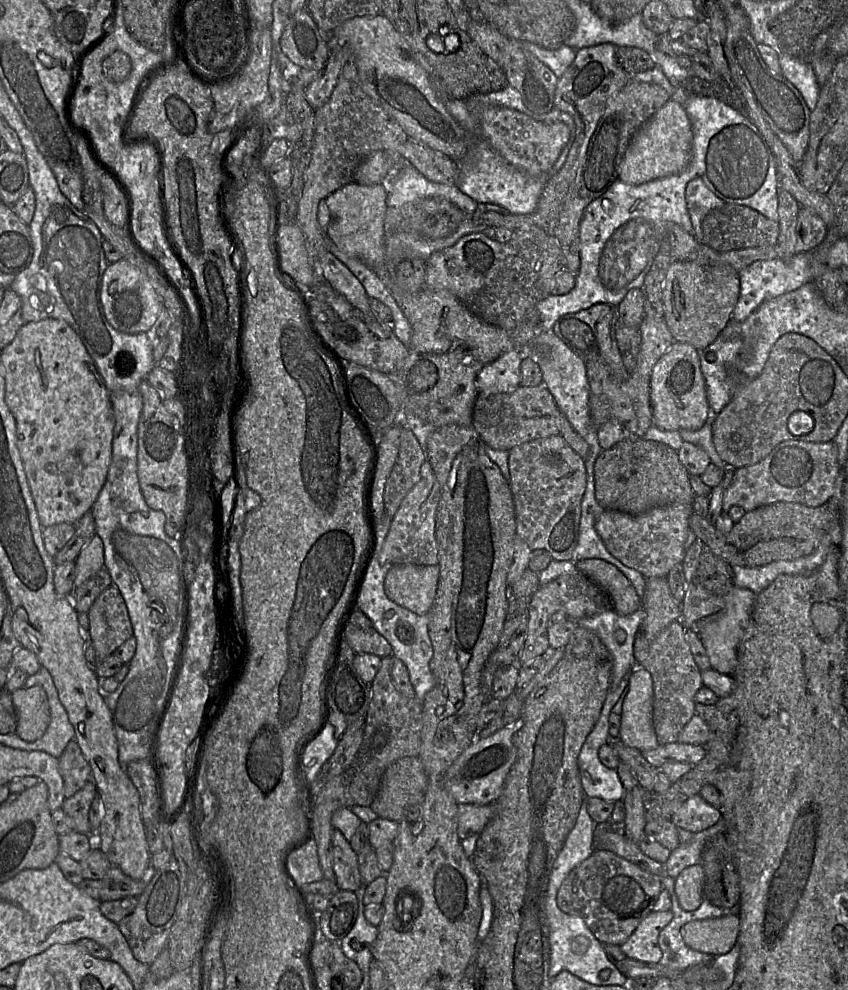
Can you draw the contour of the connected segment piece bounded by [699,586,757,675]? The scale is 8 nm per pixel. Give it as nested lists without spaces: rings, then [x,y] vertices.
[[[734,586],[725,597],[726,604],[719,611],[720,614],[699,631],[699,637],[706,649],[712,669],[721,674],[734,673],[737,666],[738,646],[749,627],[756,595],[749,589]]]

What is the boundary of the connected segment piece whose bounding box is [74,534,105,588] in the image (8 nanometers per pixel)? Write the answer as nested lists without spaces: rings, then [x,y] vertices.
[[[95,534],[75,560],[74,588],[83,584],[104,566],[104,544],[99,535]]]

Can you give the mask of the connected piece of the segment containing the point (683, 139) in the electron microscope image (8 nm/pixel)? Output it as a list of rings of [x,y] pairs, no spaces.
[[[669,99],[634,134],[619,168],[618,179],[640,185],[651,180],[677,174],[690,163],[693,130],[683,104]]]

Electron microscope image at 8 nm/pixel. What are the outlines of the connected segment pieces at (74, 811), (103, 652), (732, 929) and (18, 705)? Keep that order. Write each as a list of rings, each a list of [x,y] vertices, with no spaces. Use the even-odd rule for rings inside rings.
[[[87,781],[73,796],[64,800],[61,808],[73,821],[74,831],[91,835],[88,815],[96,794],[97,788],[95,783]]]
[[[111,584],[88,611],[89,632],[97,659],[103,659],[133,636],[132,623],[124,598]]]
[[[738,915],[693,920],[681,928],[685,944],[693,950],[719,956],[729,952],[740,930]]]
[[[22,687],[11,694],[17,716],[17,735],[26,742],[41,738],[50,722],[49,703],[43,687]]]

